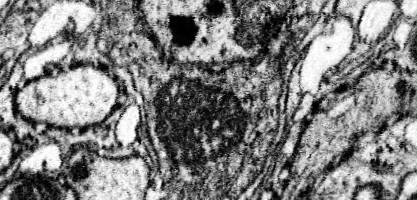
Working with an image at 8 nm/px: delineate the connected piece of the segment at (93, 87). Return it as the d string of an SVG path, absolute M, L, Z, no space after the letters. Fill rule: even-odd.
M76 64L60 74L46 74L42 78L30 80L22 90L16 92L16 110L30 122L46 122L56 128L88 128L102 124L116 108L118 84L114 76L106 74L102 68L92 64Z

